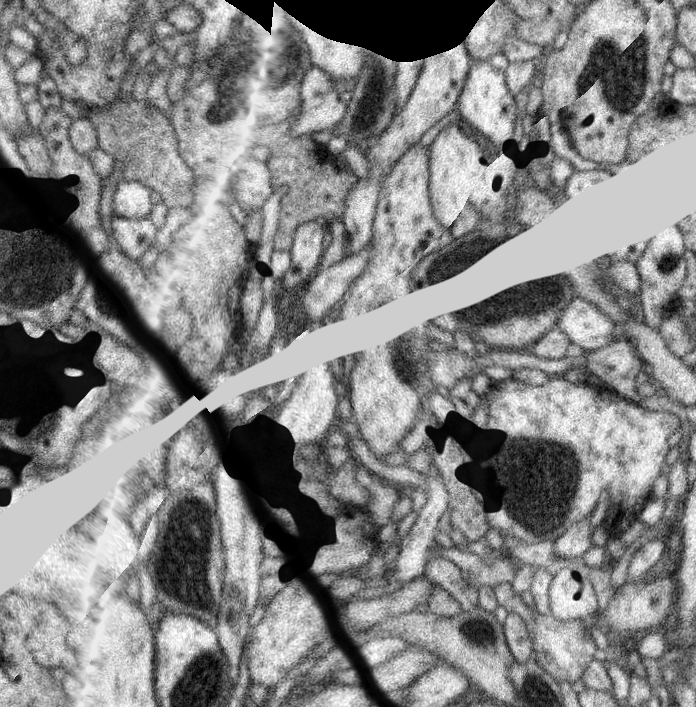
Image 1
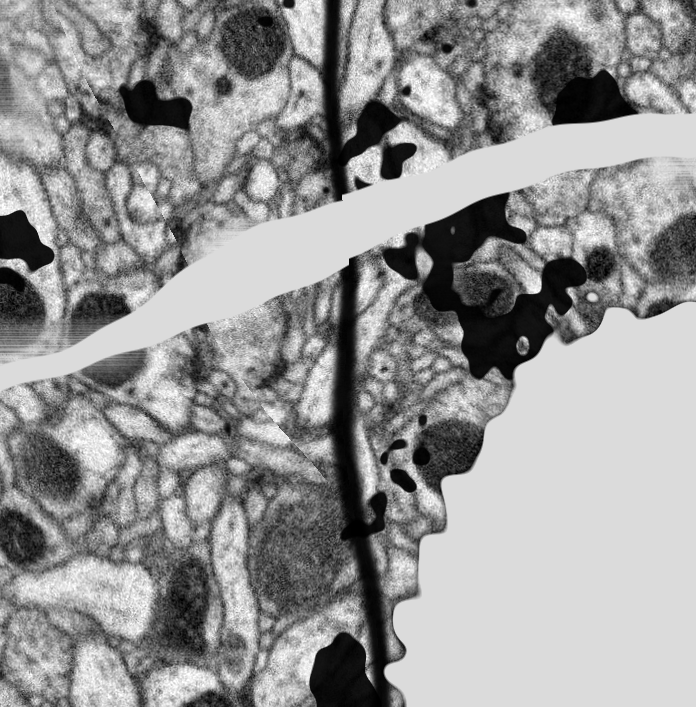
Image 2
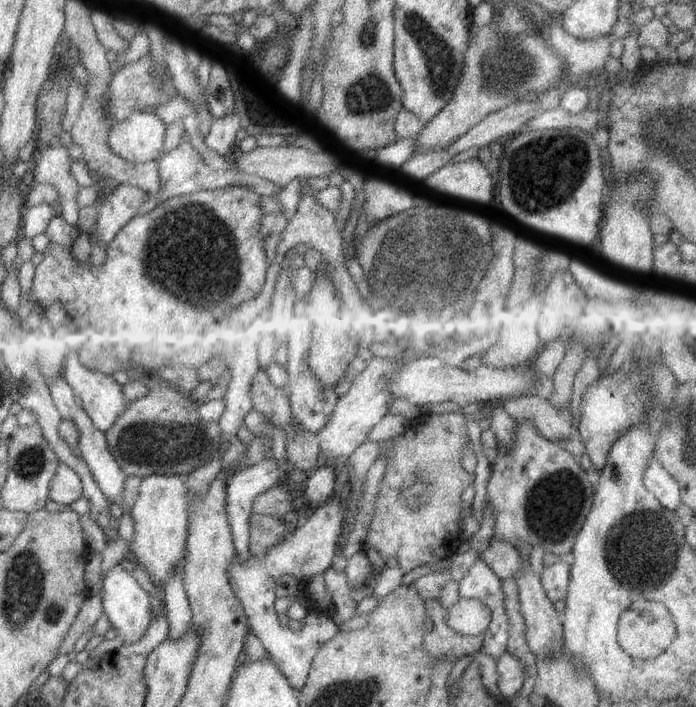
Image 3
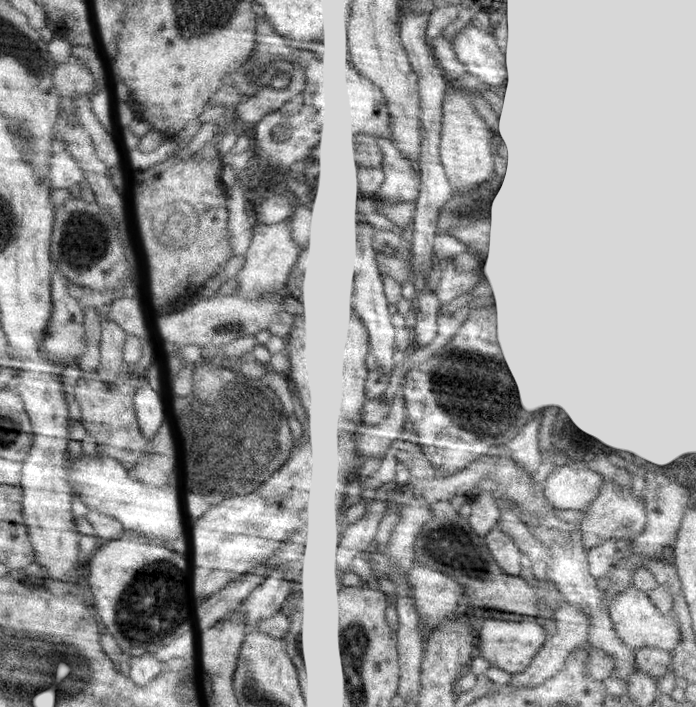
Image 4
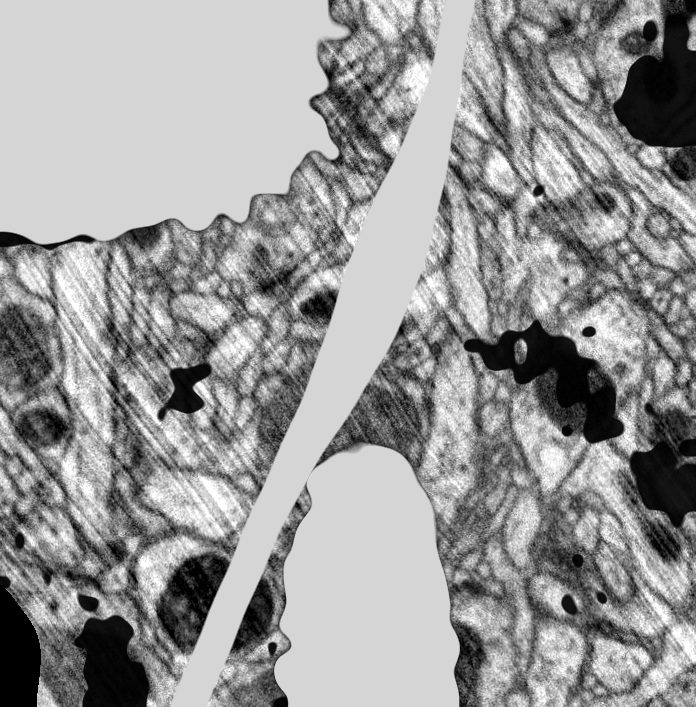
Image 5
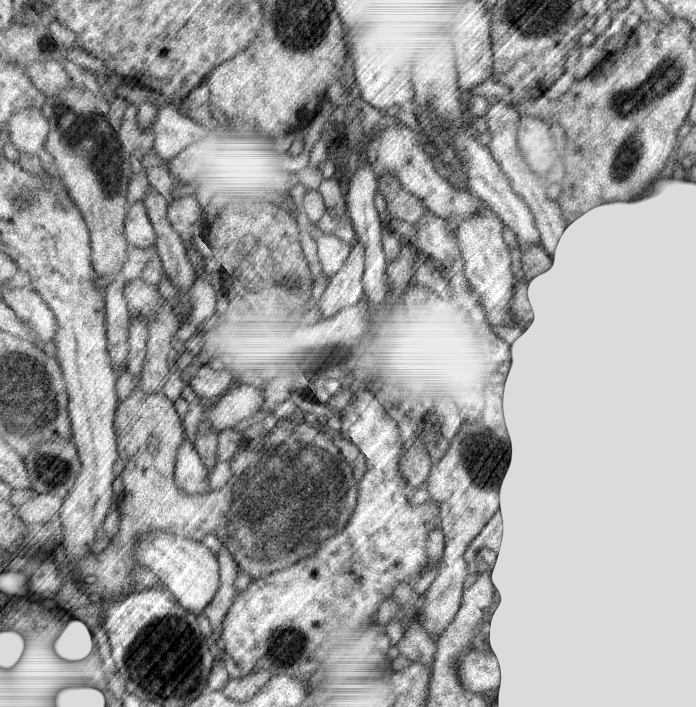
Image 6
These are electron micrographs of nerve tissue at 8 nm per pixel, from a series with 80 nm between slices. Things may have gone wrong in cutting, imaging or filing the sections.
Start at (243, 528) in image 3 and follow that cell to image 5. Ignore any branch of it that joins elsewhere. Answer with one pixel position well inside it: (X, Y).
(502, 179)

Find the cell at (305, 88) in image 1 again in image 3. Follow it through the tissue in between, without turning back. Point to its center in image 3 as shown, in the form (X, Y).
(309, 547)

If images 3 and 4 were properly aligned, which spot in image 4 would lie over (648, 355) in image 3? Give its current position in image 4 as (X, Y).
(37, 400)

